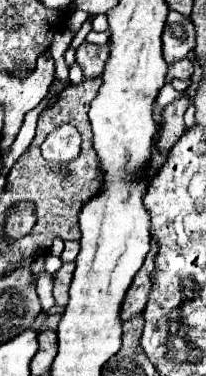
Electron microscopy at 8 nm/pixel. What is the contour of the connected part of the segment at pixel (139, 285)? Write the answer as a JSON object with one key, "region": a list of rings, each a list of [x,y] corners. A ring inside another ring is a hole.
{"region":[[[151,243],[151,251],[143,263],[143,267],[139,269],[139,273],[135,275],[131,287],[125,293],[125,299],[121,303],[121,321],[125,323],[127,319],[139,315],[145,307],[149,289],[151,289],[151,271],[153,271],[153,259],[155,259],[155,243]]]}

